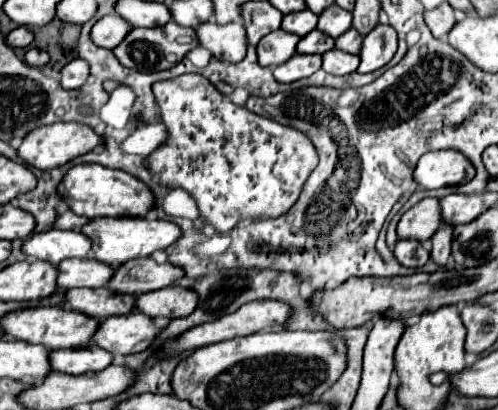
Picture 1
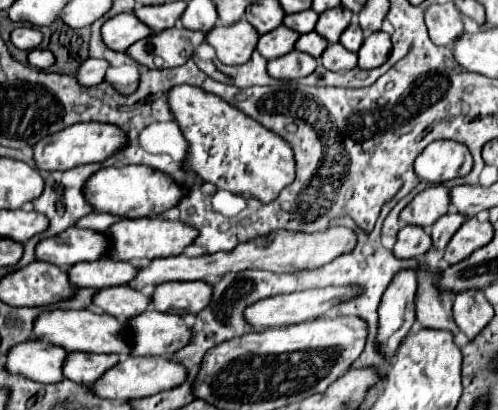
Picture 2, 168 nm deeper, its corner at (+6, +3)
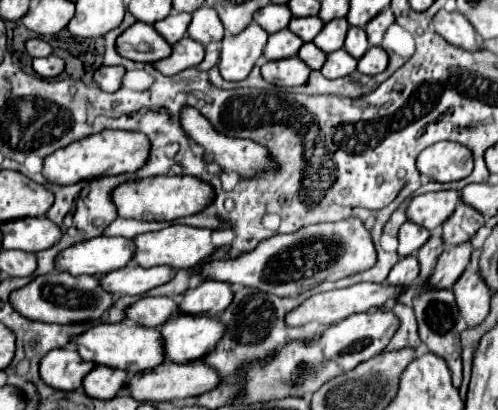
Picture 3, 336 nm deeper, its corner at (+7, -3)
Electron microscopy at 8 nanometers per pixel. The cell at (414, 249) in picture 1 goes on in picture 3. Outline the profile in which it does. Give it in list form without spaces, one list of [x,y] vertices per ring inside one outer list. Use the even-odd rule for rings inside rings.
[[[406,221],[398,231],[398,255],[416,255],[416,251],[424,245],[424,241],[430,237],[430,231],[422,225]]]

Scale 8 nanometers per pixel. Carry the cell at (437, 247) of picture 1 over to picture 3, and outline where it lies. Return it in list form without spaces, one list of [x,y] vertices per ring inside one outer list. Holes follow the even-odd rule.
[[[460,201],[456,211],[442,225],[442,239],[448,247],[454,247],[454,245],[470,241],[480,227],[482,227],[480,213],[474,207]]]

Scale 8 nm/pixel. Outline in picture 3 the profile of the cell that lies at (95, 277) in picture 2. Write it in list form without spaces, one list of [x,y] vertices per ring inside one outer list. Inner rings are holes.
[[[130,263],[124,269],[104,275],[102,287],[114,295],[144,295],[146,291],[172,281],[172,277],[174,277],[172,267],[162,265],[162,267],[146,269],[136,263]]]

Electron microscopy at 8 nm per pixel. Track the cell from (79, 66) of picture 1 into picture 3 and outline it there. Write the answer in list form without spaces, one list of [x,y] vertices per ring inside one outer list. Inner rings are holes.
[[[100,67],[100,71],[96,71],[94,79],[96,83],[100,85],[100,89],[108,91],[108,93],[114,93],[122,87],[122,77],[124,77],[126,69],[124,67]]]

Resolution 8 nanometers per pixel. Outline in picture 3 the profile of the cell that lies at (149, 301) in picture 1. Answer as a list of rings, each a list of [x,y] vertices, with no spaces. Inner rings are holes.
[[[206,281],[196,289],[188,289],[182,295],[180,311],[188,315],[208,315],[218,317],[232,303],[230,283],[224,281]]]

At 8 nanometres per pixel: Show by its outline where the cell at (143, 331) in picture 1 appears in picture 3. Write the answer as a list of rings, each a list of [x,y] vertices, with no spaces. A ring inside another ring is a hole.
[[[178,313],[162,327],[166,357],[174,363],[190,363],[210,355],[226,333],[222,321],[212,317],[192,317]]]

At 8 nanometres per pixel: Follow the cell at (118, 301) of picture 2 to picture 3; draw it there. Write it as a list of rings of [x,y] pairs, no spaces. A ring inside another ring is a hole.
[[[142,297],[126,309],[128,319],[142,327],[160,327],[174,313],[178,313],[178,303],[170,297]]]

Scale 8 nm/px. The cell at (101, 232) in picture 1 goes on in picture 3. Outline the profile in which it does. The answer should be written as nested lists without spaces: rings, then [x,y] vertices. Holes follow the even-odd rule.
[[[170,225],[156,233],[138,235],[134,239],[134,243],[136,243],[134,263],[142,265],[142,267],[156,267],[156,265],[170,265],[174,269],[194,267],[216,251],[216,245],[212,243],[210,235],[212,235],[212,229],[198,229],[198,227],[188,227],[188,225]]]

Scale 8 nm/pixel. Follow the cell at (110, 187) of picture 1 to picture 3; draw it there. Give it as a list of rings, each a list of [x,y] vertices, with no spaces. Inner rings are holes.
[[[148,177],[142,181],[128,181],[116,189],[116,207],[120,217],[134,217],[144,221],[174,221],[180,217],[196,215],[204,211],[216,193],[214,189],[196,177]]]

